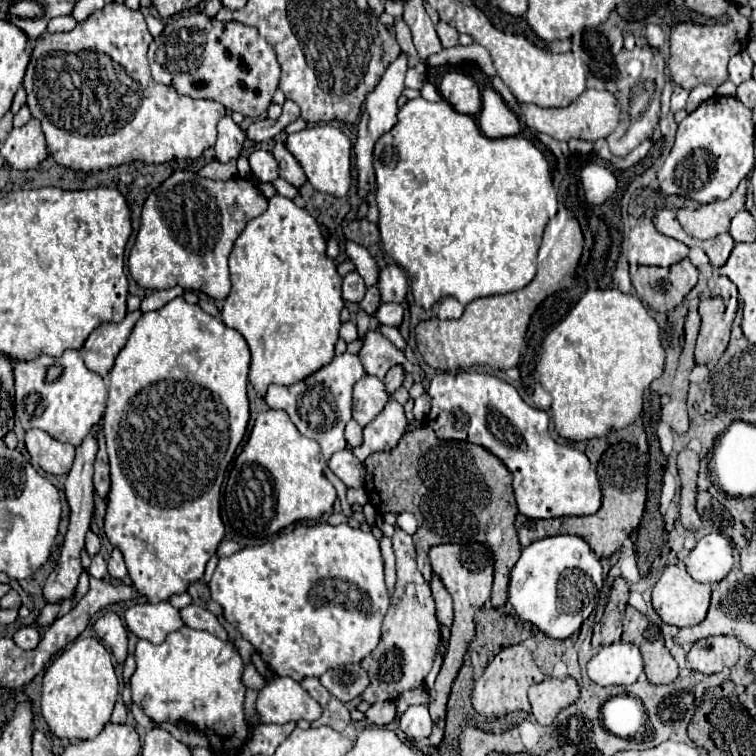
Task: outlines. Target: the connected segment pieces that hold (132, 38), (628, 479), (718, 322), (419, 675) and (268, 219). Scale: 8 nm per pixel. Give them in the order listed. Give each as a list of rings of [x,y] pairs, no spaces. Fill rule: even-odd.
[[[113,1],[107,7],[103,7],[101,11],[93,13],[87,21],[77,23],[73,31],[69,31],[69,33],[53,33],[53,35],[45,33],[43,39],[39,39],[35,43],[29,65],[27,65],[27,71],[25,71],[25,77],[23,77],[23,89],[27,93],[27,107],[29,107],[31,115],[41,121],[41,129],[43,129],[45,139],[47,139],[47,151],[61,167],[69,167],[69,169],[75,169],[75,171],[89,173],[89,171],[103,171],[103,169],[111,169],[111,167],[133,163],[133,161],[141,161],[145,165],[161,165],[161,163],[167,163],[167,161],[173,161],[173,159],[199,159],[205,149],[215,145],[215,137],[217,137],[215,125],[225,115],[225,107],[221,103],[217,103],[217,101],[191,99],[187,95],[179,95],[173,87],[155,83],[153,77],[151,77],[151,71],[149,71],[149,63],[147,63],[147,45],[151,41],[153,41],[153,37],[147,31],[147,25],[145,25],[145,19],[143,19],[141,11],[133,11],[133,9]],[[121,67],[129,77],[129,81],[125,81],[125,83],[121,79]]]
[[[641,419],[613,433],[619,441],[607,449],[607,453],[597,465],[597,475],[599,475],[601,491],[603,491],[601,509],[591,517],[555,517],[555,519],[529,519],[517,513],[515,529],[517,529],[519,543],[523,549],[537,539],[569,533],[569,535],[577,535],[585,539],[597,557],[611,557],[623,545],[629,533],[639,525],[643,517],[643,509],[645,509],[645,499],[647,499],[647,457],[643,457],[647,453],[647,435],[641,425]],[[633,435],[635,439],[641,439],[637,441],[637,445],[633,445]]]
[[[736,287],[729,299],[723,297],[710,297],[699,303],[699,315],[701,315],[701,331],[697,339],[695,349],[695,363],[707,365],[713,369],[727,349],[731,323],[735,319],[738,310],[738,290]]]
[[[399,527],[395,529],[393,535],[393,551],[397,557],[397,585],[391,597],[391,607],[383,619],[379,645],[375,647],[375,651],[371,651],[371,655],[367,655],[361,661],[361,667],[369,673],[371,679],[361,699],[369,703],[397,699],[401,693],[421,687],[427,673],[431,671],[433,655],[441,641],[439,623],[435,617],[435,601],[431,597],[429,583],[423,579],[423,575],[415,565],[413,539]]]
[[[273,195],[269,209],[251,219],[237,239],[229,256],[229,271],[233,289],[223,303],[221,319],[227,327],[239,331],[251,349],[249,381],[257,397],[265,397],[271,383],[293,385],[331,363],[341,327],[339,313],[345,305],[341,299],[341,277],[333,259],[325,255],[325,239],[317,221],[305,209],[299,209],[287,197]]]

